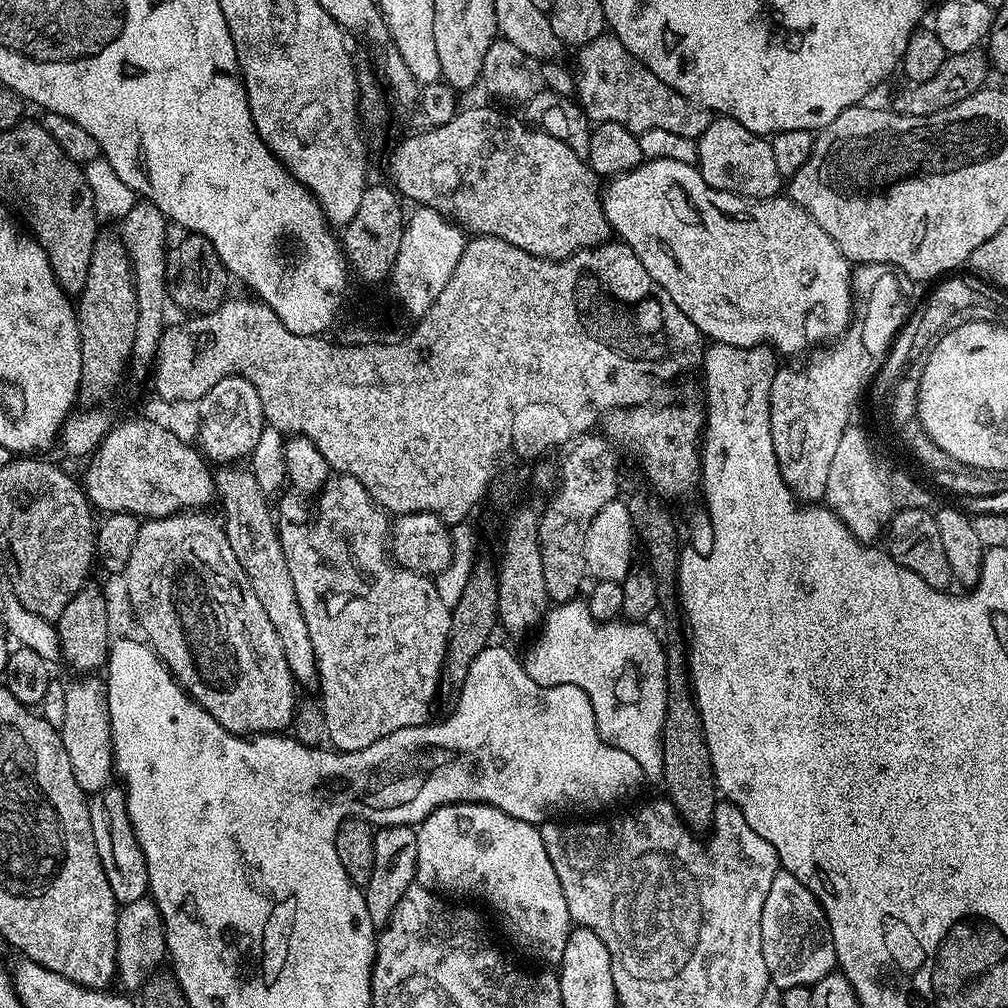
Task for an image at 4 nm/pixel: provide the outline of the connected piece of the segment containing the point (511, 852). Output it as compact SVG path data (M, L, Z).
M444 804L420 823L416 837L416 883L444 898L473 896L476 900L485 900L501 916L501 926L522 951L529 952L536 960L545 960L548 963L545 965L559 965L570 931L568 907L537 825L510 818L510 814L489 804Z

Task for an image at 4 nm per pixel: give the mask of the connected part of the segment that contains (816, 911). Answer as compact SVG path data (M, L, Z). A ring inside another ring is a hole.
M779 869L762 910L762 956L769 983L783 990L811 986L837 967L834 938L820 903L794 874Z

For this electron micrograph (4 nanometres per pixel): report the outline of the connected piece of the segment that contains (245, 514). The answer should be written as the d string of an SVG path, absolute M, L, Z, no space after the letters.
M220 466L215 469L214 475L218 505L220 504L221 510L224 511L222 523L226 538L230 542L230 550L234 550L234 558L238 558L242 570L246 570L250 578L250 586L254 586L254 595L258 597L262 610L266 610L274 630L278 630L278 639L282 642L282 650L286 653L286 662L290 666L292 677L296 679L301 689L315 689L318 677L314 658L314 642L310 642L310 630L306 626L306 617L302 614L302 606L298 606L298 593L294 591L294 581L290 579L290 566L286 566L286 554L282 550L278 524L274 519L273 509L272 512L268 509L269 497L264 495L258 482L255 481L254 474L247 467Z

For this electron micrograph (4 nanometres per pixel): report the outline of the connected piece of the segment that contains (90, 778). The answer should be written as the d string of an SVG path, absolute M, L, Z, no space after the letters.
M98 676L80 678L67 687L66 715L59 729L66 754L69 755L70 768L78 786L86 794L104 791L114 776L115 760L112 754L112 730L110 728L107 683Z

